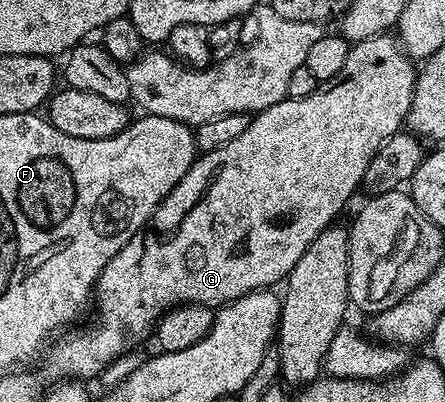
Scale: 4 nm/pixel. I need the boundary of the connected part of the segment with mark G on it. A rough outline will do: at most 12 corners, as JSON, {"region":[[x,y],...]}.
{"region":[[395,36],[200,153],[49,382],[281,284],[408,119]]}

